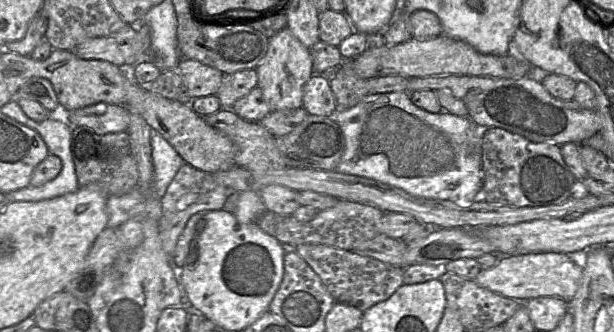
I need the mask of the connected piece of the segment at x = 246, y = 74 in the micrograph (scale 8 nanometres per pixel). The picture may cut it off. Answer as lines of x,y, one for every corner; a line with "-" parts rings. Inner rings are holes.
245,69
224,74
217,97
224,108
232,108
234,103
257,86
258,76
255,69

